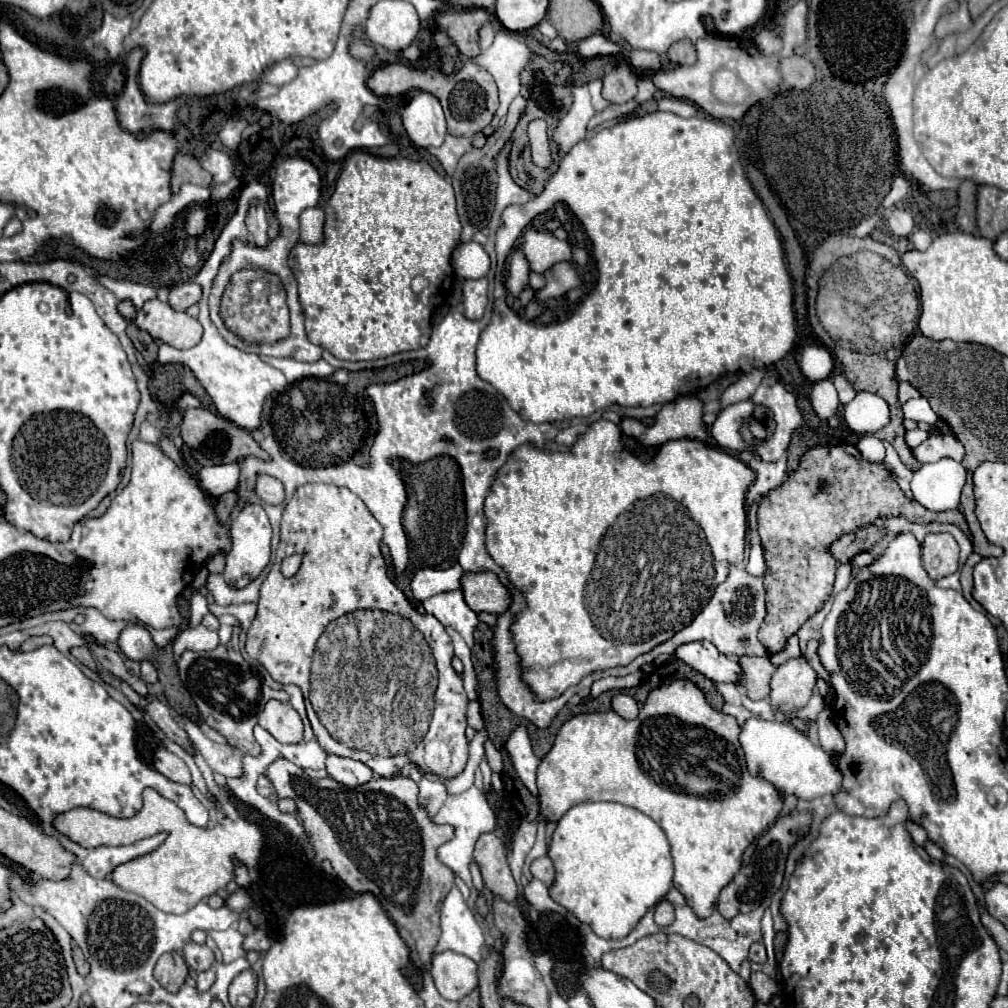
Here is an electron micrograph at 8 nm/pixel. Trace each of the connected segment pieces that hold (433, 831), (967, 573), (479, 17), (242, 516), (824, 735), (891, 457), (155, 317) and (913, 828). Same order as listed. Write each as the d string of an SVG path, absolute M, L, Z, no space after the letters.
M277 758L269 764L267 776L277 792L279 798L293 798L297 802L297 816L301 818L309 842L315 848L315 856L319 860L331 860L333 870L337 876L357 894L371 892L397 928L403 928L411 936L411 944L419 954L421 970L431 968L431 960L435 956L435 944L441 936L439 928L439 910L453 888L453 872L437 860L437 848L453 838L451 826L433 824L423 808L417 804L417 784L409 776L395 776L395 778L373 778L367 784L347 788L333 778L315 780L309 778L299 766L285 758Z
M975 552L969 556L967 564L961 568L961 586L963 586L963 596L977 610L983 611L982 606L972 597L973 594L973 568L975 564L981 562L981 556L975 556Z
M451 8L449 12L437 14L437 26L441 26L453 38L463 56L475 56L479 54L477 32L487 22L487 18L489 14L481 8L471 8L471 10Z
M245 504L239 510L239 514L233 516L231 526L229 526L229 536L231 536L231 550L227 552L227 558L225 558L223 578L229 586L243 588L250 583L251 578L257 578L263 572L263 568L269 564L269 556L271 556L271 524L269 524L269 518L267 518L263 506Z
M825 706L819 716L817 716L817 728L819 728L819 744L821 748L831 754L833 758L839 756L845 748L845 740L841 736L841 732L837 730L835 722L833 722L833 714L829 710L829 706Z
M885 440L883 444L885 444L885 448L887 448L887 456L885 456L885 464L887 464L887 468L889 468L897 478L911 478L911 470L903 466L903 462L899 460L895 448L893 448L887 440Z
M157 298L145 302L145 306L137 312L135 324L173 348L191 348L199 344L203 336L203 326L197 318L189 316L187 312L173 310L169 304Z
M907 820L907 822L905 822L905 826L907 826L907 830L911 832L911 836L913 836L915 844L923 848L923 846L925 846L925 830L923 830L921 826L917 826L915 822L911 822L911 820Z

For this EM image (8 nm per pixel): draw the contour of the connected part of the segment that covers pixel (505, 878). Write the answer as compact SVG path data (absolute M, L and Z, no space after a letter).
M483 834L479 838L473 860L481 870L485 888L505 902L515 902L517 882L509 870L509 864L505 858L505 846L495 834Z

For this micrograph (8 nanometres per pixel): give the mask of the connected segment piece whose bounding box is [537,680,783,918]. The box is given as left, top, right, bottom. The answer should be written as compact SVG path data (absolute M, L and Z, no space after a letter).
M675 680L671 684L665 684L665 686L659 686L655 688L649 696L647 696L647 702L643 704L641 712L639 712L639 718L635 720L623 720L619 714L615 714L613 710L609 712L597 712L597 714L579 714L571 720L567 720L557 738L555 738L555 744L553 748L549 750L549 754L541 760L539 768L537 768L537 786L539 786L539 804L541 804L541 816L545 818L545 822L559 822L561 816L573 808L575 804L581 804L581 802L619 802L619 804L625 804L625 806L631 806L631 808L637 808L641 810L643 814L647 814L649 818L653 818L661 828L663 832L667 834L667 840L671 844L671 854L673 854L673 862L675 862L675 878L673 878L673 886L685 896L685 902L687 906L691 906L691 910L695 912L695 916L699 918L707 918L711 916L711 912L715 910L715 902L719 898L719 892L721 888L725 888L733 876L739 872L741 868L741 856L745 852L745 848L757 838L761 836L779 816L781 808L783 808L783 796L779 790L773 788L773 784L765 782L763 778L757 778L757 776L751 776L749 770L745 768L745 754L741 750L741 744L739 744L739 724L733 716L727 716L723 712L717 712L713 710L705 696L701 694L701 690L689 682L689 680Z

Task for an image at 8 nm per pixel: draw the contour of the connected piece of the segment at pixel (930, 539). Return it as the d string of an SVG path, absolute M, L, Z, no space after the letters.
M929 534L921 546L923 568L933 580L959 570L959 546L951 534Z

